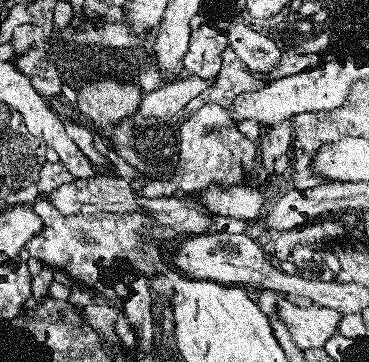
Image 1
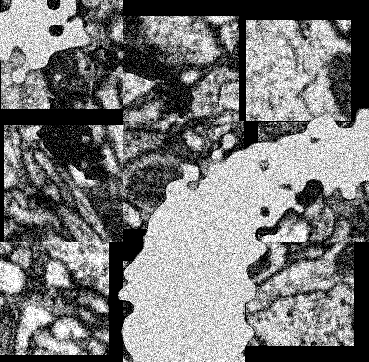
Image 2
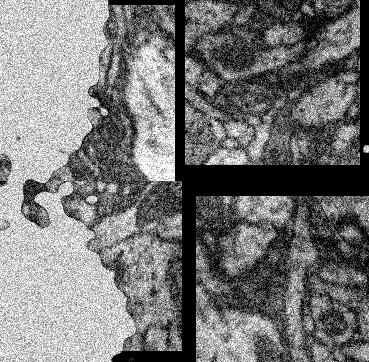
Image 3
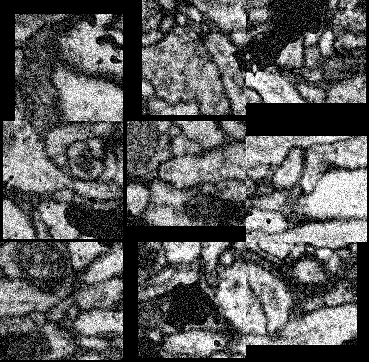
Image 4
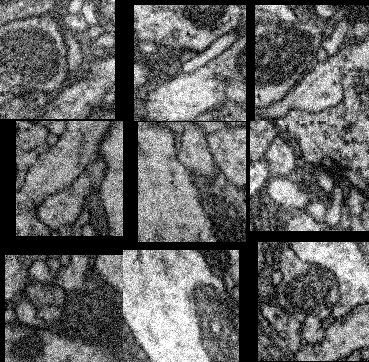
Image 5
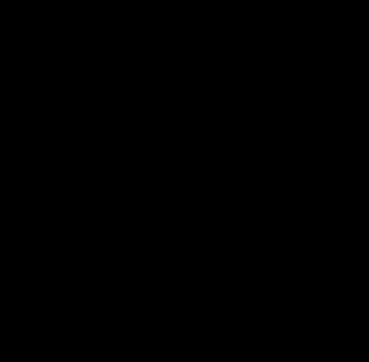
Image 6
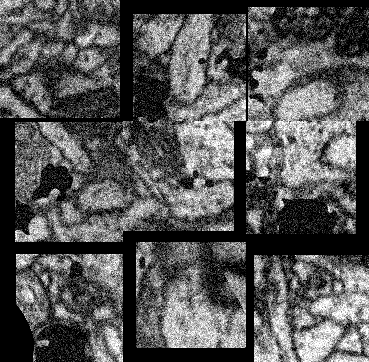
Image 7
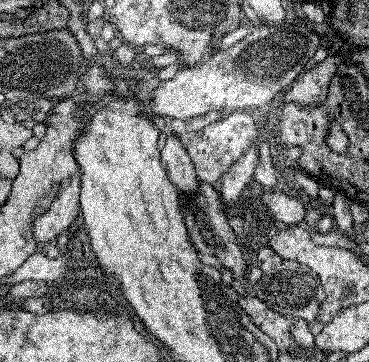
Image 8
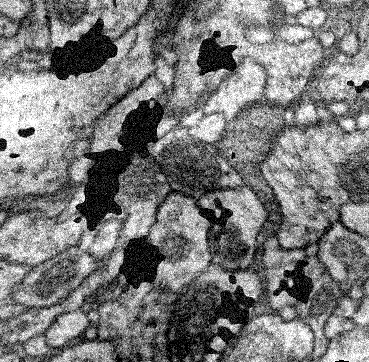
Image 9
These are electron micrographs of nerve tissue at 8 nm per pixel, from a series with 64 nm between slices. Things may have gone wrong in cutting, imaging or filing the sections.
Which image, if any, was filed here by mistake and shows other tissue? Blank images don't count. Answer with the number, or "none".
9

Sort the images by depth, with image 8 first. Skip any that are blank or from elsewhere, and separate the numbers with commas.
8, 5, 2, 3, 7, 1, 4

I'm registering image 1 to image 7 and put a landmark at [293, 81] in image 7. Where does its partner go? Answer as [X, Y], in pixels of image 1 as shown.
[285, 74]

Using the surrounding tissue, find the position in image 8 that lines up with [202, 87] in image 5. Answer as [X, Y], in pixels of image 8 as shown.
[194, 83]

